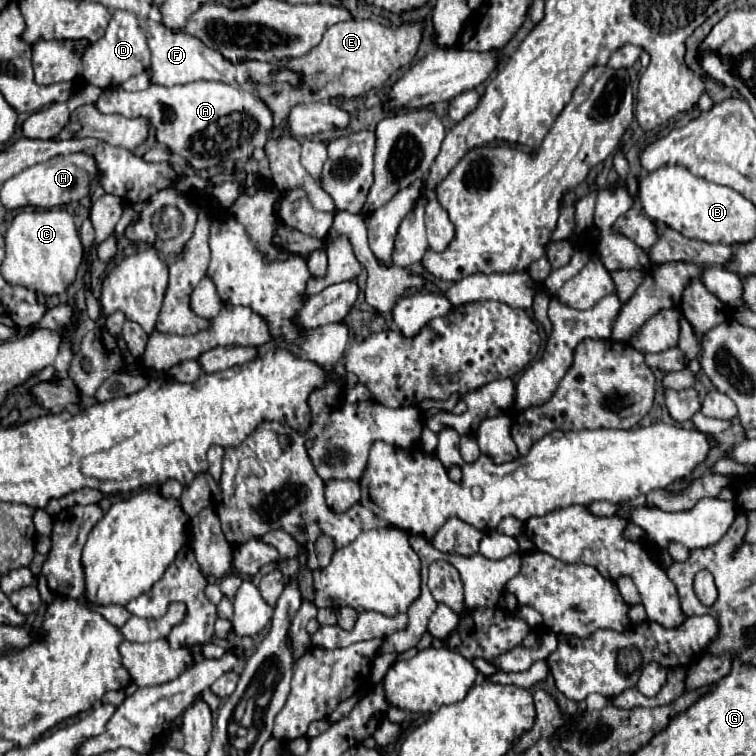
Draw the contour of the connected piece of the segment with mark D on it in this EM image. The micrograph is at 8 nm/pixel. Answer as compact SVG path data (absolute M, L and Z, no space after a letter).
M115 10L105 36L93 42L83 56L83 78L99 88L119 88L131 76L147 70L149 58L147 36L145 30L141 30L141 22L137 22L137 18L133 18L133 14L125 10Z

